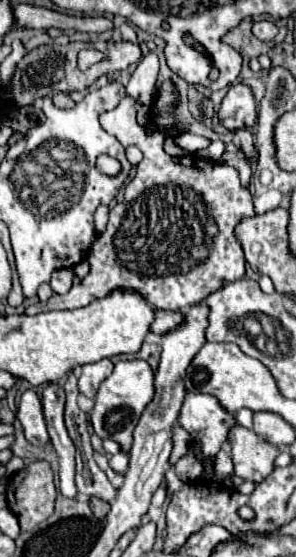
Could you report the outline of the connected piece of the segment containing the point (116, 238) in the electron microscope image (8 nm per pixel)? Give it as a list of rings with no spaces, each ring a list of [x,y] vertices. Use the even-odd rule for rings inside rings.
[[[166,79],[162,83],[162,97],[154,103],[154,113],[158,109],[168,111],[168,123],[160,123],[160,117],[150,115],[150,123],[140,127],[130,97],[124,97],[116,109],[100,115],[102,129],[118,137],[123,146],[136,145],[144,153],[144,159],[136,165],[136,175],[124,189],[124,201],[110,211],[106,233],[94,241],[86,257],[90,273],[66,295],[54,293],[46,303],[26,307],[26,315],[84,307],[94,299],[106,297],[116,287],[142,291],[156,309],[182,311],[204,301],[212,291],[224,287],[224,283],[244,277],[246,259],[234,227],[240,219],[256,215],[250,191],[242,187],[234,167],[198,157],[172,157],[164,151],[166,137],[188,131],[186,123],[174,121],[176,105],[176,83]]]

